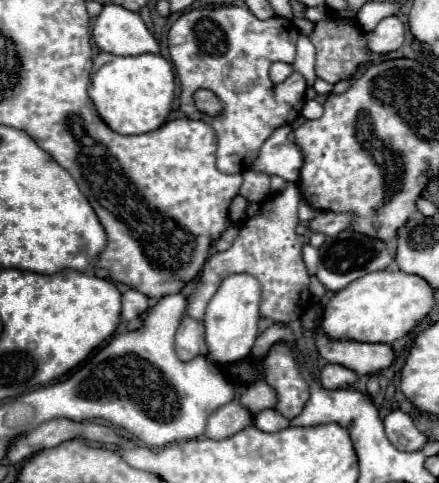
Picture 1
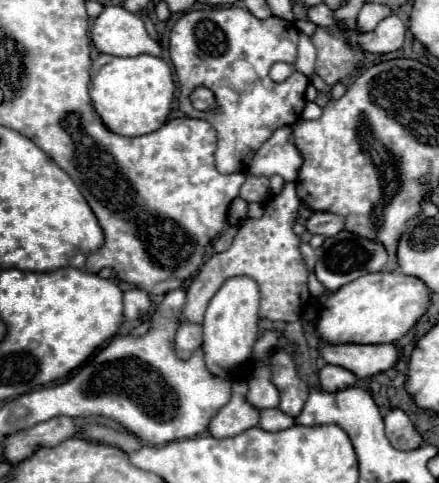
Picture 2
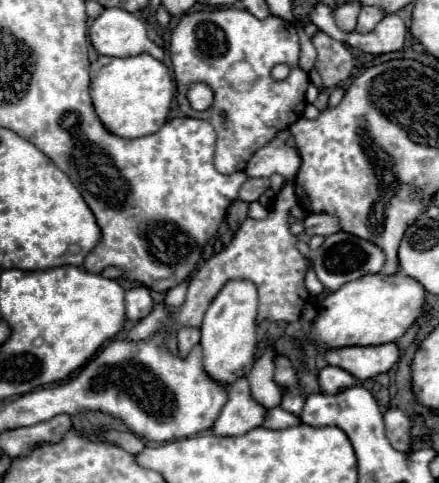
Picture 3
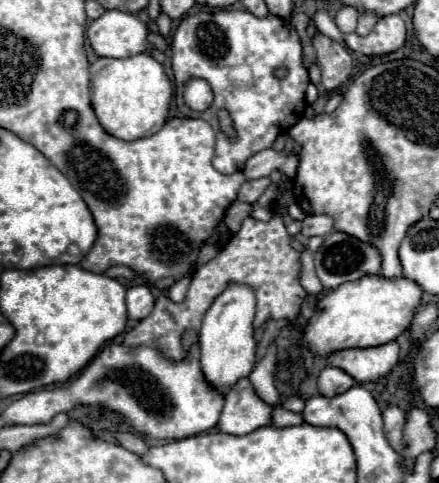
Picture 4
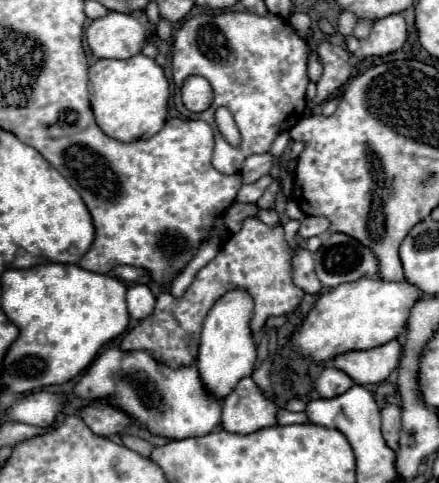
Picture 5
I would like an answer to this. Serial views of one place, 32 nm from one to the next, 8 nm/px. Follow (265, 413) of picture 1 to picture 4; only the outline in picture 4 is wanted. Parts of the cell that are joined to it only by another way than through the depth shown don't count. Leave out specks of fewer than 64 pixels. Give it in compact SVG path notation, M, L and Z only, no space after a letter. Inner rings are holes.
M280 406L274 408L274 414L272 414L272 426L284 428L284 426L296 426L296 424L304 424L304 416L302 416L302 414L288 412L288 410L280 408Z

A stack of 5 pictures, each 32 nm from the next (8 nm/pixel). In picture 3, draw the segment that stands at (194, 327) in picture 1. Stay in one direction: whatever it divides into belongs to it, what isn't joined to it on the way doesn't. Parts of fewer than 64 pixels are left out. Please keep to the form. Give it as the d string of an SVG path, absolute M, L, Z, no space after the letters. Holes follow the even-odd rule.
M182 328L180 330L180 356L186 358L192 346L200 342L200 330L198 328Z

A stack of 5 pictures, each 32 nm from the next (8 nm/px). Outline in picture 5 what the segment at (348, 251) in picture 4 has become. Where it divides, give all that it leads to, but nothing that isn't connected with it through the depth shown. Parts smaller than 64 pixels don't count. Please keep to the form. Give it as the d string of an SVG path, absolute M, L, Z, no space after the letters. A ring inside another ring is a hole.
M328 234L314 254L316 276L326 288L334 288L358 278L374 278L378 272L376 258L358 240L346 234Z

